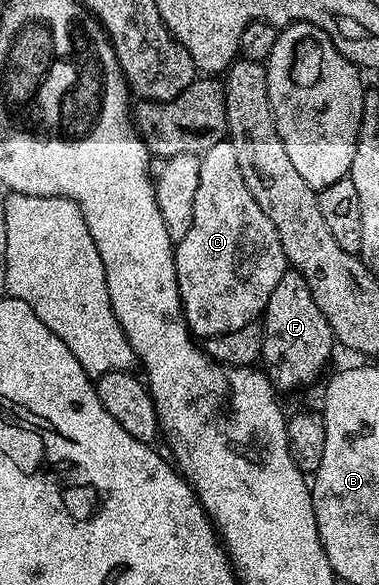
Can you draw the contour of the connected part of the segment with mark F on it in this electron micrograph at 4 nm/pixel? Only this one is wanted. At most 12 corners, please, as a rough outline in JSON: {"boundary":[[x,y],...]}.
{"boundary":[[287,268],[264,315],[260,362],[279,392],[310,386],[334,333]]}

